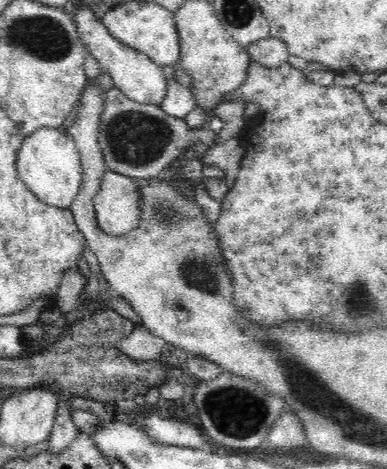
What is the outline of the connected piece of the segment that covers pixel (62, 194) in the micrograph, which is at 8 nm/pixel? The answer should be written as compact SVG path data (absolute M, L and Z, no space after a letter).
M41 127L37 131L33 131L31 135L27 135L23 139L23 145L19 147L17 159L17 174L19 178L27 184L27 188L31 190L43 203L47 203L53 207L61 207L63 209L72 209L71 203L74 202L79 189L83 183L83 172L80 160L80 153L77 149L75 140L62 128Z

